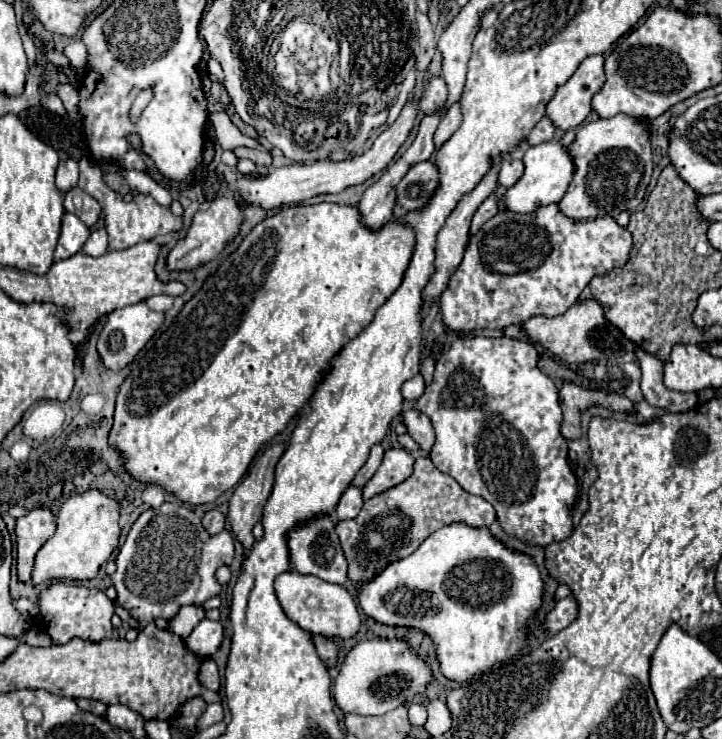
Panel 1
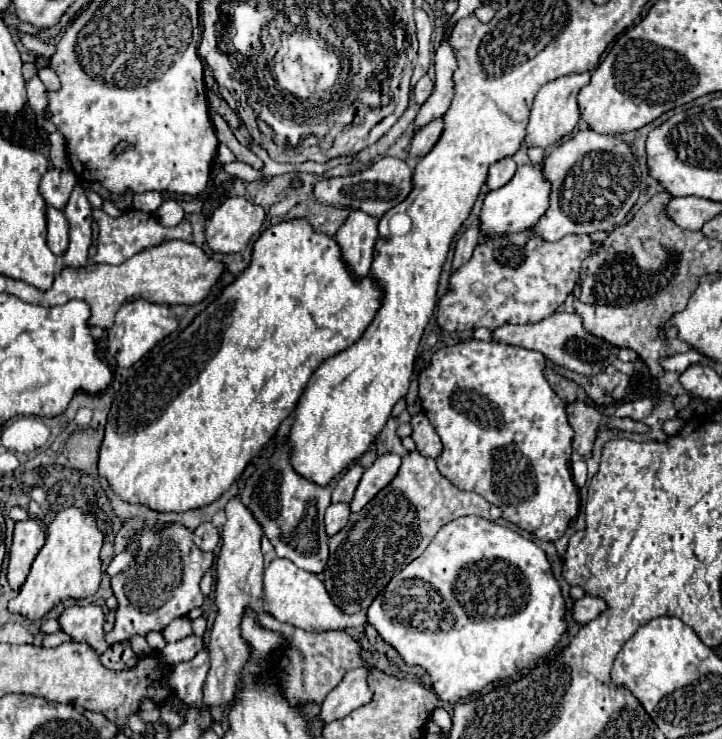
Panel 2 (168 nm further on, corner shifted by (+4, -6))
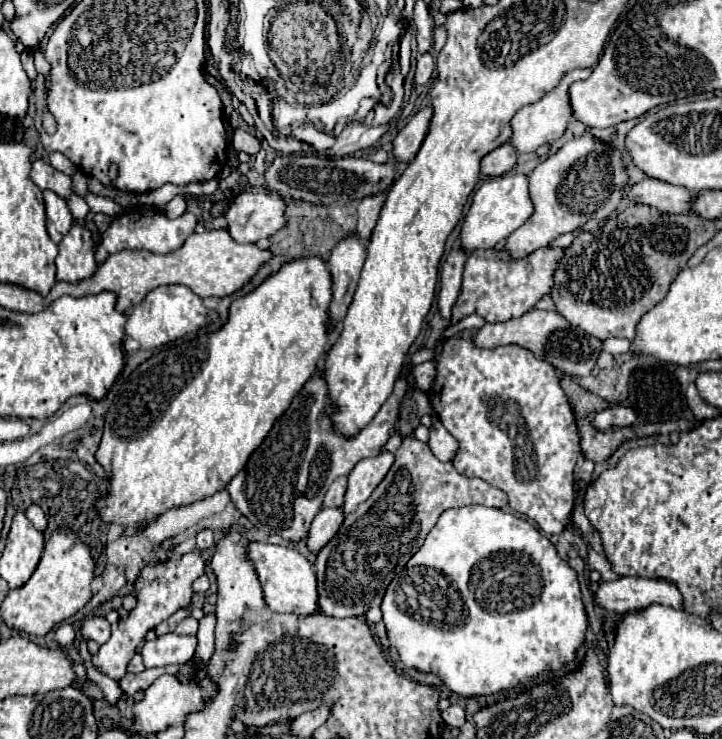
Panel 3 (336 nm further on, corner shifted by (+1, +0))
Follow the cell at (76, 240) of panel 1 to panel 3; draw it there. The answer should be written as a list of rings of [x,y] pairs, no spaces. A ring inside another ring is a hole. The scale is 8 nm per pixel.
[[[50,189],[44,191],[44,203],[46,203],[46,229],[48,229],[48,235],[54,243],[60,243],[62,237],[70,231],[70,227],[74,223],[70,207],[62,197],[58,197]]]

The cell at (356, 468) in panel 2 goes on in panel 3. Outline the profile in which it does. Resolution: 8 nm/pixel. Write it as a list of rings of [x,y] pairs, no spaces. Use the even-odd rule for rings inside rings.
[[[338,477],[326,491],[322,507],[340,507],[346,493],[346,477]]]

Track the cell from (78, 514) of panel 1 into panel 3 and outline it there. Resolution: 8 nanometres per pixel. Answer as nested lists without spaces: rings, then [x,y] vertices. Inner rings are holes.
[[[56,531],[46,543],[44,555],[30,581],[6,595],[2,603],[2,621],[10,629],[44,637],[54,625],[64,623],[68,617],[76,615],[90,601],[92,579],[94,559],[90,557],[90,549],[80,539],[76,539],[76,535],[68,531]]]

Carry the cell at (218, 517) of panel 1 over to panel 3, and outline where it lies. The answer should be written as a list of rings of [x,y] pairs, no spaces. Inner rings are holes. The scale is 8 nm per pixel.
[[[204,529],[204,531],[200,531],[198,533],[198,537],[196,537],[196,547],[198,547],[198,551],[208,551],[208,549],[212,549],[216,543],[214,543],[214,533],[210,531],[210,529]]]

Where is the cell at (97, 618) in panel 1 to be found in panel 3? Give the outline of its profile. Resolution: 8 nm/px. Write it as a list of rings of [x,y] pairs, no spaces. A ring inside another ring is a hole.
[[[90,617],[82,623],[82,635],[86,639],[94,639],[98,645],[102,645],[110,637],[110,623],[104,617]]]

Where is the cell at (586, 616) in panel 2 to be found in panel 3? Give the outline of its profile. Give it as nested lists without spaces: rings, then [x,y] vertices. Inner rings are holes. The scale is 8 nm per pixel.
[[[620,577],[616,581],[600,583],[596,601],[610,613],[618,615],[630,609],[642,609],[652,603],[684,609],[684,599],[676,585],[644,577]]]

